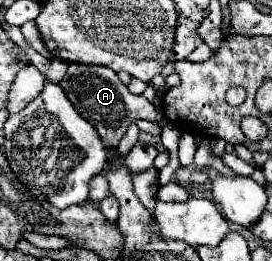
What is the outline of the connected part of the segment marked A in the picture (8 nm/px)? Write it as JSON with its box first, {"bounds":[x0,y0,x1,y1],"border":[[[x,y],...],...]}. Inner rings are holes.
{"bounds":[60,63,168,149],"border":[[[70,63],[68,73],[60,85],[70,103],[76,107],[76,111],[100,133],[107,149],[116,148],[124,136],[124,124],[120,123],[125,117],[130,119],[130,125],[136,119],[146,119],[150,123],[160,123],[160,125],[168,123],[168,119],[160,111],[156,111],[156,107],[150,101],[146,101],[142,95],[132,95],[126,89],[126,85],[118,79],[118,75],[108,67]]]}

